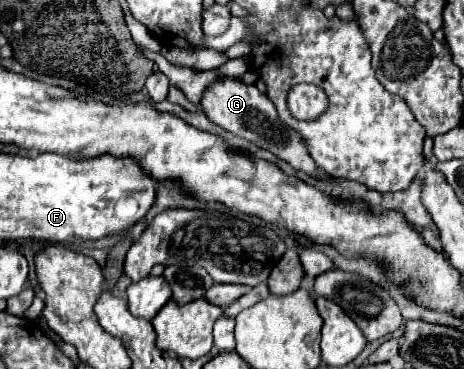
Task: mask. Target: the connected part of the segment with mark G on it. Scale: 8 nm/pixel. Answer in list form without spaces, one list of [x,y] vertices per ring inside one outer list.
[[[222,78],[222,80],[216,80],[212,84],[210,90],[204,92],[204,98],[202,98],[202,108],[206,112],[206,116],[216,122],[218,126],[222,126],[224,130],[256,144],[258,148],[264,148],[268,152],[272,152],[278,160],[284,160],[288,162],[292,168],[296,170],[302,170],[306,172],[308,176],[314,176],[318,180],[326,180],[330,182],[332,176],[326,174],[324,170],[320,170],[316,166],[316,162],[312,160],[310,152],[308,152],[308,146],[306,146],[306,140],[302,138],[300,132],[296,130],[288,130],[286,124],[282,124],[278,120],[278,112],[276,112],[276,106],[270,102],[270,98],[266,94],[262,94],[254,84],[248,86],[248,84],[242,84],[240,80],[236,78]]]

